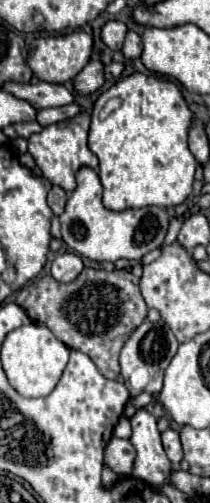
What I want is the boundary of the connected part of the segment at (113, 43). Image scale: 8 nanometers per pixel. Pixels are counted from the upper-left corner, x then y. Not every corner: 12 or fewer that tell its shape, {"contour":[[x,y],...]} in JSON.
{"contour":[[106,22],[100,38],[110,50],[124,44],[126,24]]}

